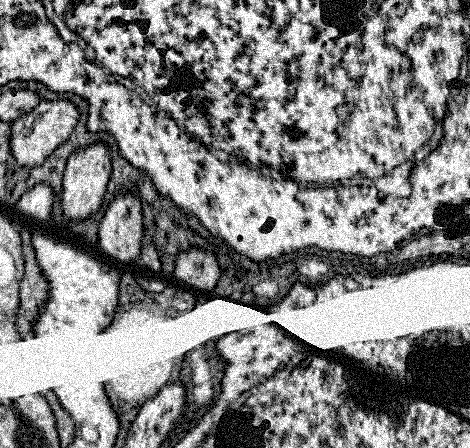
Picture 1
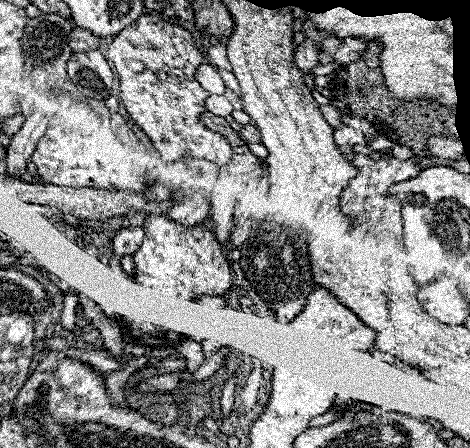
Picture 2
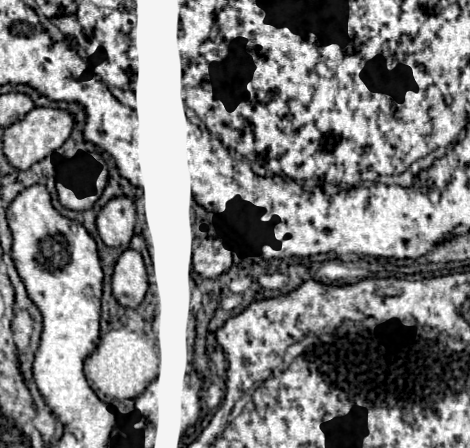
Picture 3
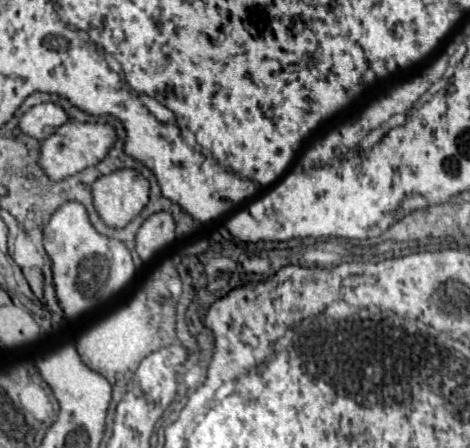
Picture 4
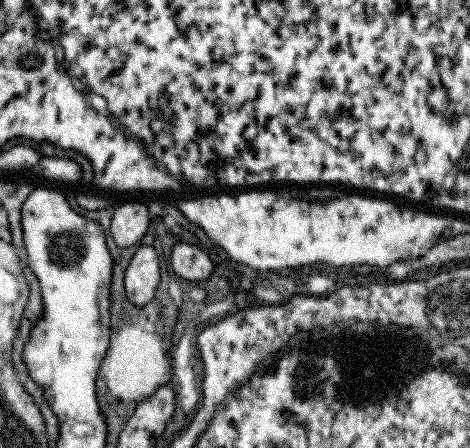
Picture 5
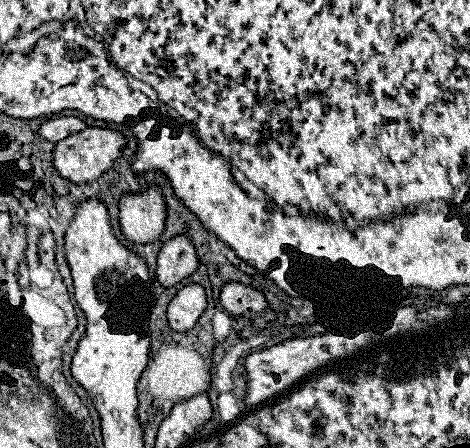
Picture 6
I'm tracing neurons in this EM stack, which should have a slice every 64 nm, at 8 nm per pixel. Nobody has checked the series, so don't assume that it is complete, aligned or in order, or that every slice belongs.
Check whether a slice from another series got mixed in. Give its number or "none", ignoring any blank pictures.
2

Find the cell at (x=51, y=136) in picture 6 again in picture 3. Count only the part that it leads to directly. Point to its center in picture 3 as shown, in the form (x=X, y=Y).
(x=5, y=111)

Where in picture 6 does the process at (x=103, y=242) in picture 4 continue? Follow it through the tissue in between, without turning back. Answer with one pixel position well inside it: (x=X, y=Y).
(x=111, y=357)

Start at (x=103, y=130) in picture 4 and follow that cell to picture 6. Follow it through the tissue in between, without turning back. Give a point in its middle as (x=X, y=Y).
(x=82, y=156)

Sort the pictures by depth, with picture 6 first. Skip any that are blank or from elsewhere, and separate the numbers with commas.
6, 5, 1, 3, 4

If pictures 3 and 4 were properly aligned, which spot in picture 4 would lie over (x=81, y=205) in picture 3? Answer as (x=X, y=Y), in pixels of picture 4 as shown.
(x=115, y=227)

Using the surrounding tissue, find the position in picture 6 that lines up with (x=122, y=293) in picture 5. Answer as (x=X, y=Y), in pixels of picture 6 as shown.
(x=166, y=320)

